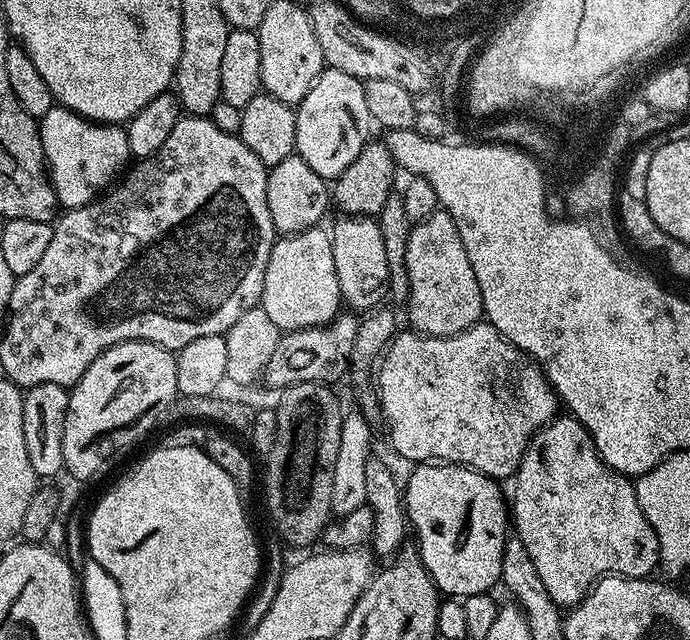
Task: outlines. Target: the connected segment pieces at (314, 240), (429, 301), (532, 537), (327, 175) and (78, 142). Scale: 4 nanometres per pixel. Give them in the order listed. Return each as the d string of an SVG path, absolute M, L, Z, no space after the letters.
M317 226L304 232L281 235L280 241L268 252L258 304L266 310L266 318L270 318L278 329L322 328L335 320L341 311L332 242L329 233L322 229Z
M437 210L409 231L402 271L408 275L408 320L413 324L409 325L417 333L425 336L453 336L481 323L484 307L482 294L478 290L478 278L474 278L474 270L466 258L456 224L447 212Z
M564 414L564 417L562 416L553 419L552 423L544 425L533 436L527 450L524 451L520 469L516 471L514 477L516 489L513 490L512 496L510 492L510 516L514 521L515 535L522 542L522 546L526 546L526 554L530 554L530 562L534 562L534 570L538 570L538 578L542 578L542 586L548 588L549 596L557 605L575 606L588 595L592 585L601 576L611 573L613 570L640 570L636 568L652 567L655 569L660 562L660 547L646 514L642 514L642 506L638 506L635 483L629 477L620 475L612 468L607 468L602 462L602 458L596 453L596 447L592 439L588 437L588 431L578 421L573 420L571 415Z
M325 67L317 76L316 81L310 86L310 90L295 105L296 113L296 146L295 155L314 170L325 182L335 181L358 158L358 154L364 148L366 137L360 133L352 112L361 111L362 104L359 99L347 100L344 97L344 88L352 88L358 84L356 77L338 70Z
M53 106L45 116L39 117L38 123L48 179L52 181L56 203L61 209L87 208L125 171L132 156L127 131L119 124L85 120L77 112L59 106Z

